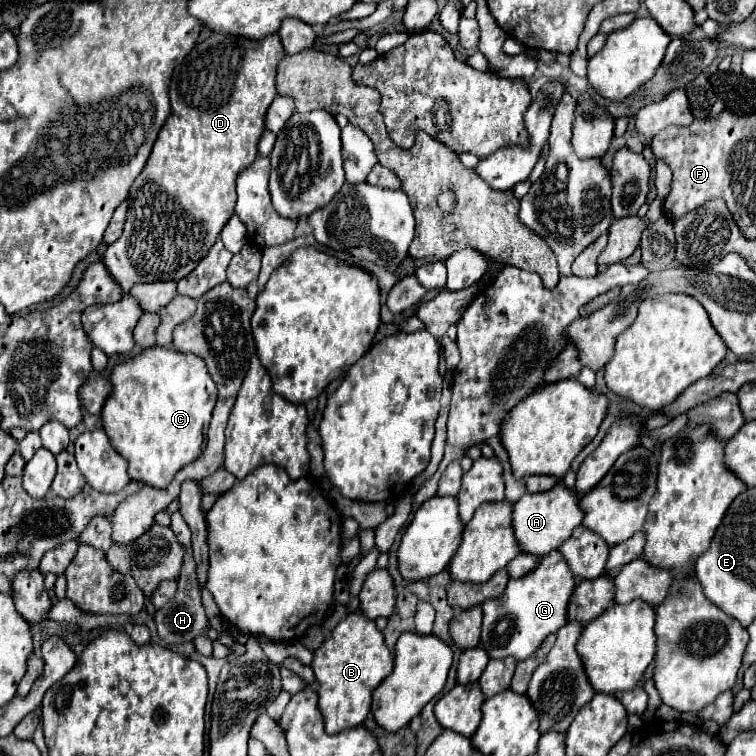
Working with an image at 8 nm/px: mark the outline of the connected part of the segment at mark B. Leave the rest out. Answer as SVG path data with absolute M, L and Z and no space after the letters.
M350 613L338 623L332 635L314 651L312 671L318 681L318 705L324 715L326 733L336 735L344 729L358 727L368 717L372 707L372 693L384 677L394 669L394 655L384 643L384 635L376 629L374 621L362 613Z

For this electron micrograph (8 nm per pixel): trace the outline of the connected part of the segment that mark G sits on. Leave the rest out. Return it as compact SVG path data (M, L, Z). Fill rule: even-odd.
M560 551L538 555L536 567L526 573L524 579L510 579L500 597L482 603L484 621L480 647L492 659L514 657L516 661L522 661L524 657L530 657L550 633L556 633L564 623L568 623L566 607L574 587L576 579Z

